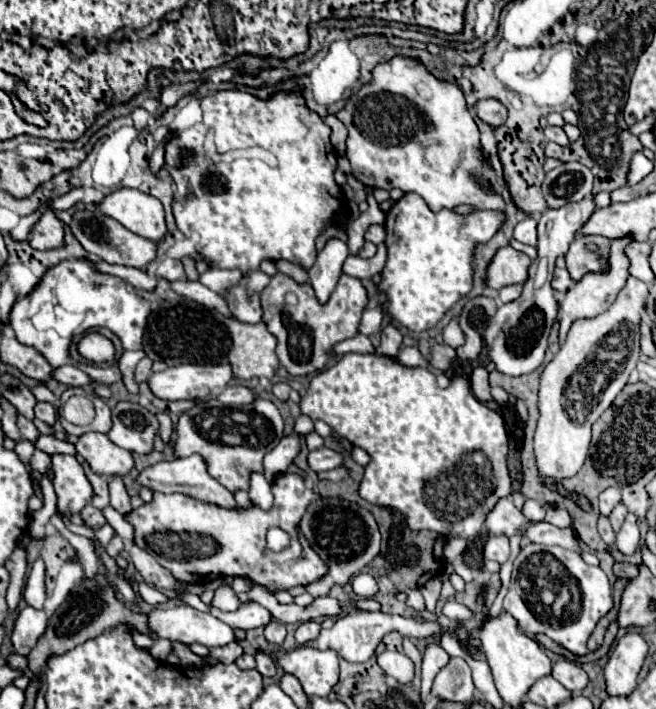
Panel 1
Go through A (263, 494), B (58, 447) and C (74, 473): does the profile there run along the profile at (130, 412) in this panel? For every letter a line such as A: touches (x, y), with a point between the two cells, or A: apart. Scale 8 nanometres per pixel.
A: apart
B: apart
C: apart

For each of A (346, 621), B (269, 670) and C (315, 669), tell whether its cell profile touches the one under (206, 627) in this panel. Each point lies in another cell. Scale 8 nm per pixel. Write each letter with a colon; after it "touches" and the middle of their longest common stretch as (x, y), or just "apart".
A: apart
B: apart
C: apart

